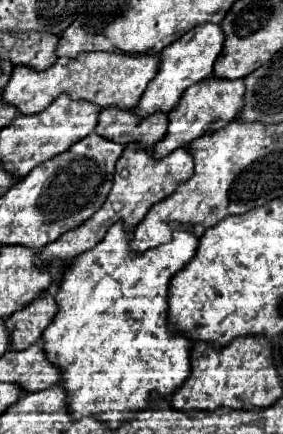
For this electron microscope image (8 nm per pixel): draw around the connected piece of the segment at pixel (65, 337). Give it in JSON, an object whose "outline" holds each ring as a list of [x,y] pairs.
{"outline":[[[118,221],[94,249],[72,261],[62,277],[60,293],[56,295],[60,307],[58,315],[42,337],[50,361],[62,367],[62,385],[68,393],[68,407],[74,417],[146,409],[150,391],[170,395],[190,375],[192,341],[168,327],[168,283],[196,255],[198,237],[190,231],[174,231],[170,243],[144,253],[134,253],[130,241],[132,233],[126,231],[122,221]]]}

